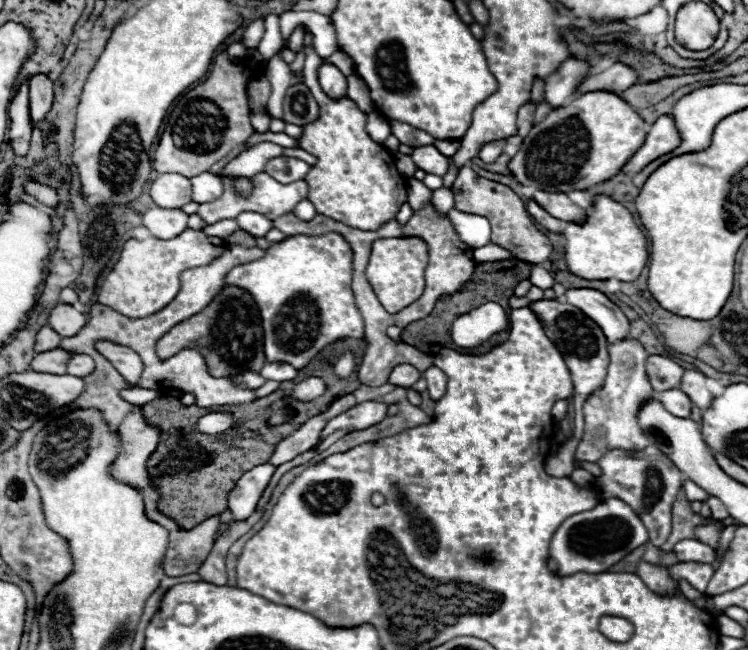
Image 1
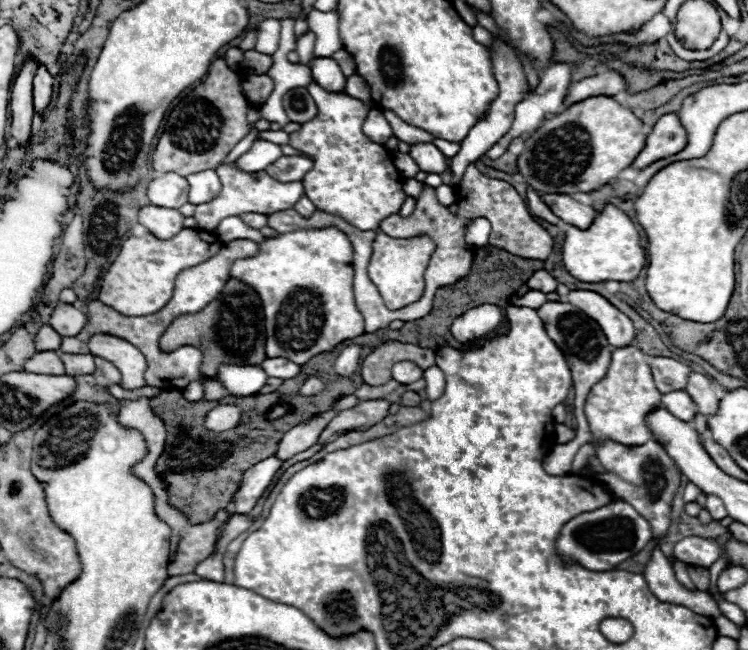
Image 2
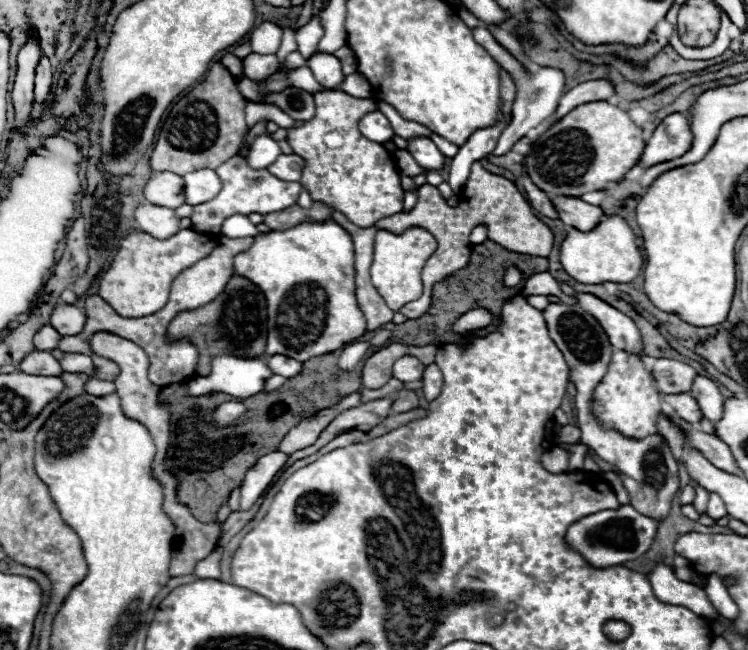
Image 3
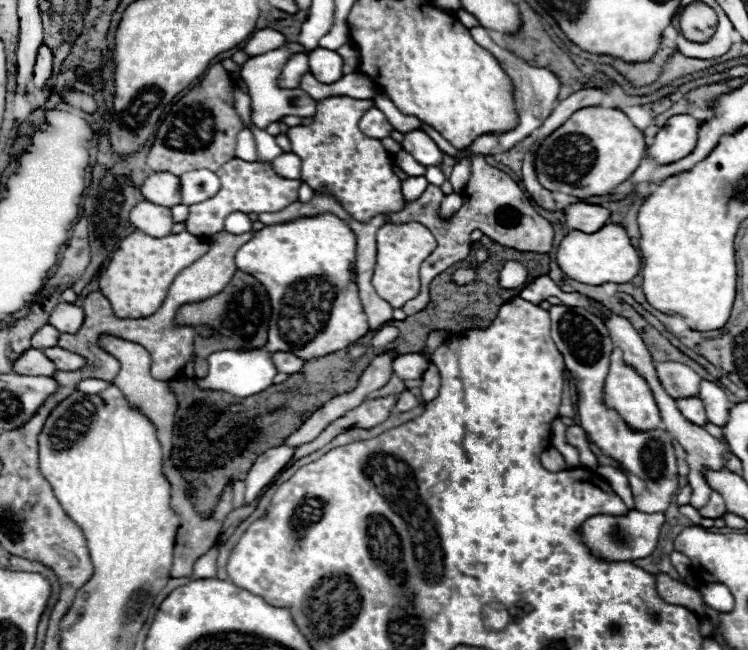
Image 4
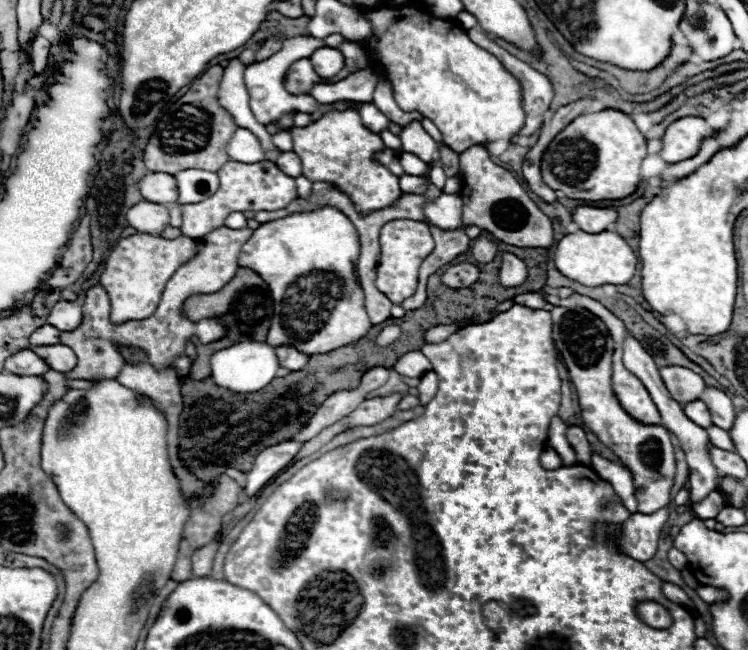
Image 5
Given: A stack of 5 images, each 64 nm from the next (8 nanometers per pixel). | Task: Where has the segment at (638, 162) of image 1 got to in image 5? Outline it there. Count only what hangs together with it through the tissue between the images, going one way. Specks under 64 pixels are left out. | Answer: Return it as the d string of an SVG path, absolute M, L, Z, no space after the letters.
M694 116L680 118L672 122L664 134L660 158L668 164L688 160L696 156L696 152L700 150L700 144L714 134L716 130L712 130L704 118L694 118Z

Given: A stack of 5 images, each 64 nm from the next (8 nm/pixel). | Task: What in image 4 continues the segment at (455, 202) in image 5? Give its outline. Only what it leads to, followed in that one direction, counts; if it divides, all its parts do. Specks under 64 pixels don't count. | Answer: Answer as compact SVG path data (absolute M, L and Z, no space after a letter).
M459 194L445 195L439 208L439 214L444 220L448 220L460 209L462 204L463 200Z

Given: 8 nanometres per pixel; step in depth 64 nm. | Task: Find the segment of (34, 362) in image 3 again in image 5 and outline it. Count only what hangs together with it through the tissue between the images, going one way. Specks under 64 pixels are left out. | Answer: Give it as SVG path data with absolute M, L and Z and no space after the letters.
M20 350L4 360L4 370L20 372L20 376L42 376L50 368L32 350Z

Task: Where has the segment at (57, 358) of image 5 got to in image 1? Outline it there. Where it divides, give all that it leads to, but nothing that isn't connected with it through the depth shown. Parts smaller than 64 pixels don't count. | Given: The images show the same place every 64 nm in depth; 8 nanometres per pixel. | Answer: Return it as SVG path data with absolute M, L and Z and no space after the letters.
M74 354L68 360L68 372L72 372L72 376L88 376L94 372L94 360L88 354Z

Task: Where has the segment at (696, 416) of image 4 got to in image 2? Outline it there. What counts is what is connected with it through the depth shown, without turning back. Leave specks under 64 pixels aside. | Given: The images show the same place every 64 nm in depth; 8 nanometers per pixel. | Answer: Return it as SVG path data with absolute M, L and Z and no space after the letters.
M674 390L668 394L662 394L662 406L672 412L672 416L676 416L678 420L694 420L694 416L698 414L698 408L694 404L694 400L684 392L684 390Z

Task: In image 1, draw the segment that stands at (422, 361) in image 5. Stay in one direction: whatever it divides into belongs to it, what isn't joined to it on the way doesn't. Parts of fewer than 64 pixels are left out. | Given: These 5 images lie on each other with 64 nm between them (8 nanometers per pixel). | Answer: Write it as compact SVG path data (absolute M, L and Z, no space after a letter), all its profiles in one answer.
M398 364L390 374L390 382L404 388L410 388L416 380L420 380L420 370L416 370L412 364Z

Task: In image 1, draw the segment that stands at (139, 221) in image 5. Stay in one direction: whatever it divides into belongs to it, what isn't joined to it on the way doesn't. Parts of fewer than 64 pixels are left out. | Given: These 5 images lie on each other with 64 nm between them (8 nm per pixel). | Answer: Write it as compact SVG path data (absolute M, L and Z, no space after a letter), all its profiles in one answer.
M150 208L142 214L142 224L150 230L154 238L160 240L172 240L180 232L184 232L188 226L188 214L182 210L168 210L168 208Z

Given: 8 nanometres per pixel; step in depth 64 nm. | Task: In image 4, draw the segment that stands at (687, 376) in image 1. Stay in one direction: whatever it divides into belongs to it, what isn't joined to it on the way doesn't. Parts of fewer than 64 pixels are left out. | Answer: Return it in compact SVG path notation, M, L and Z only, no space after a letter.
M702 380L700 384L700 400L704 402L704 408L706 408L706 416L712 424L716 426L722 426L728 422L728 408L732 406L726 392L720 388L714 382L708 382L708 380Z

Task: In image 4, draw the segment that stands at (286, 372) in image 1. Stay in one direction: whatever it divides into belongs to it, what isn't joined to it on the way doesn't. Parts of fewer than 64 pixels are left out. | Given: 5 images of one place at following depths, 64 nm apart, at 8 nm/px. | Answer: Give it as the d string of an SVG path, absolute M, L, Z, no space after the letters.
M276 352L274 356L274 364L278 368L278 372L286 372L286 374L296 374L302 370L304 360L296 358L292 352Z

